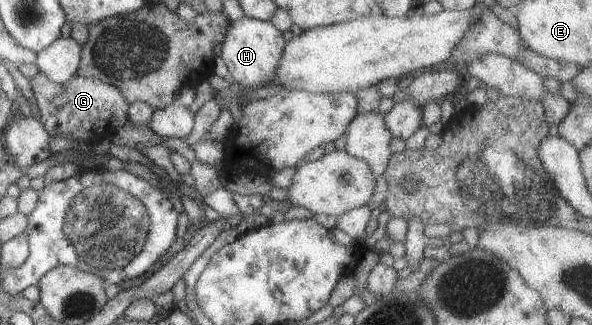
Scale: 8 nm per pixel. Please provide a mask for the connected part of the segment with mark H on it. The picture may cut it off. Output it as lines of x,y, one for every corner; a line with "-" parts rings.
245,16
229,23
221,44
219,57
228,68
227,79
251,90
272,82
285,45
282,34
271,22

